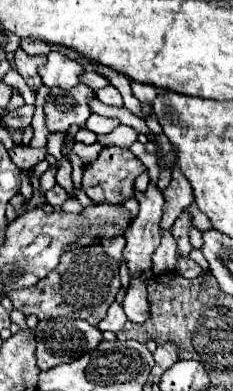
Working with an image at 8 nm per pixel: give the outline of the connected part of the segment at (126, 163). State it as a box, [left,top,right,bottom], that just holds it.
[84,147,144,205]

